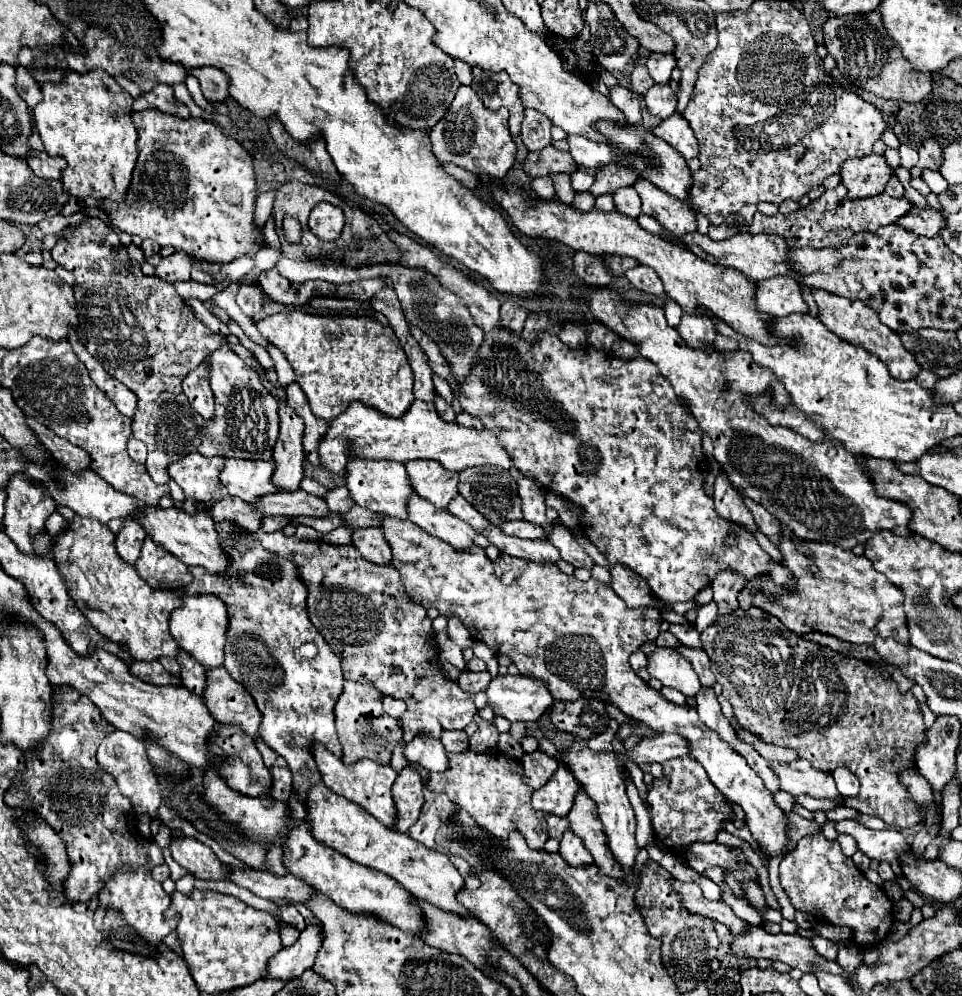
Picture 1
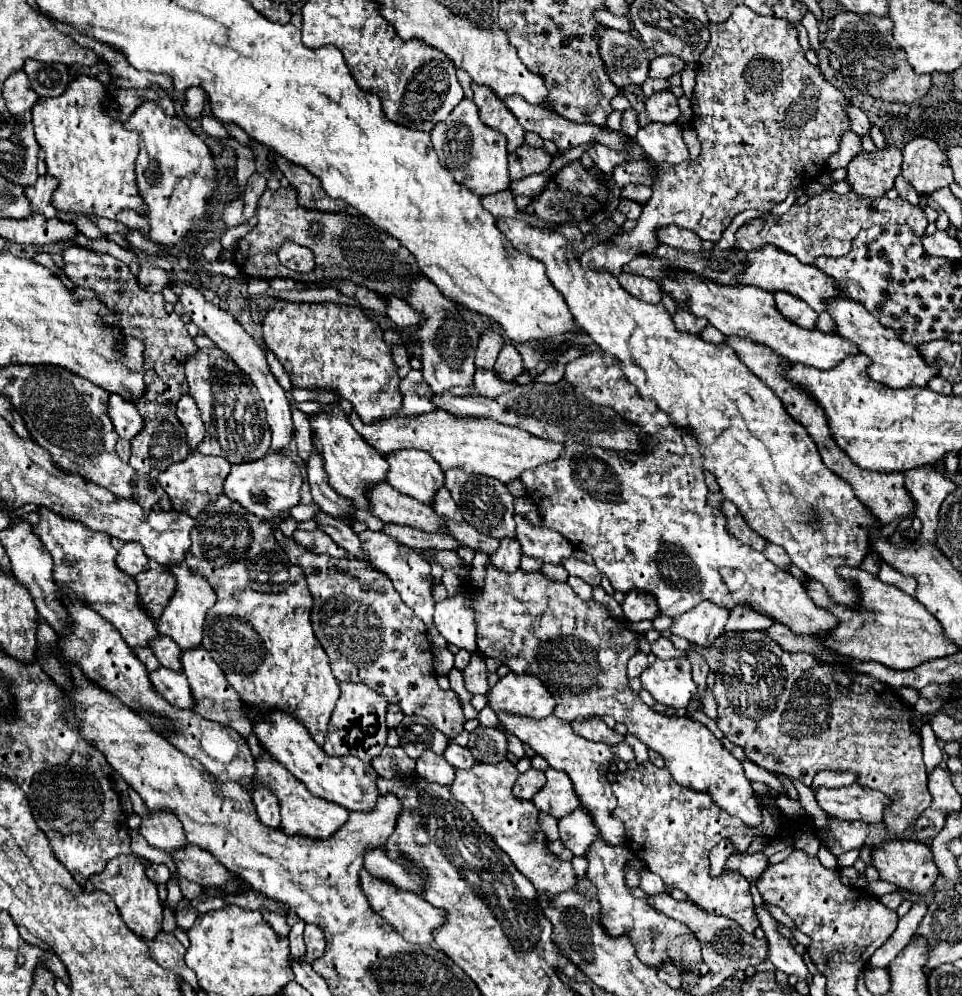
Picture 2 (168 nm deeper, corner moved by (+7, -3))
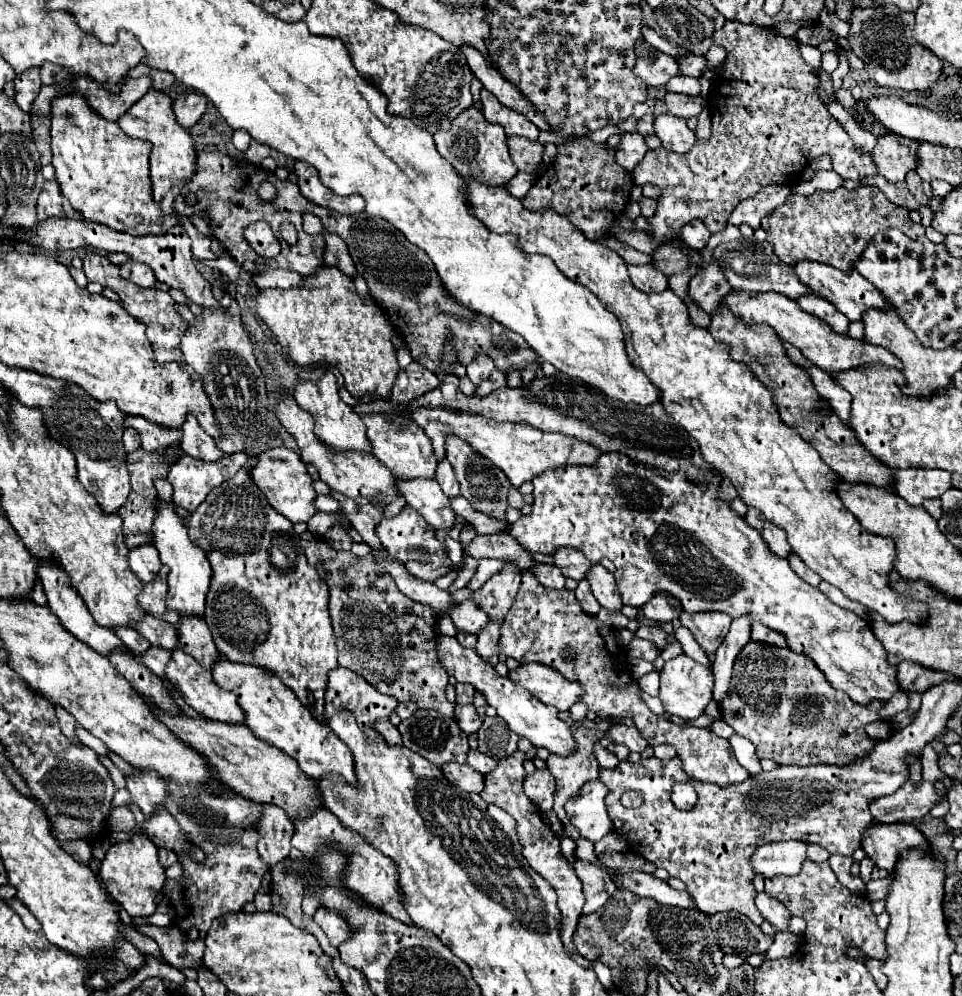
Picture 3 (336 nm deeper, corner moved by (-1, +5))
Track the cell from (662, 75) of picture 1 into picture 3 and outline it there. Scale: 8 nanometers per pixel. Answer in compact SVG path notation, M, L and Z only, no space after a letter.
M688 55L686 59L678 59L678 61L680 61L682 75L690 75L690 77L702 77L702 73L708 69L708 61L706 61L706 57Z

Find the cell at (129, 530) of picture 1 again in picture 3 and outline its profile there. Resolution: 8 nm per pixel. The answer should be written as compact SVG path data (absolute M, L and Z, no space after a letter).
M140 545L140 547L130 549L128 559L130 559L130 569L134 569L134 573L144 583L150 583L162 567L162 563L158 559L158 551L154 545Z

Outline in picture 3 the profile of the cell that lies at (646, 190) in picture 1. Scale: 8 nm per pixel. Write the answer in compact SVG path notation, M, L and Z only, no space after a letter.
M696 221L696 225L688 223L682 227L682 241L694 251L702 251L706 247L708 239L710 239L710 231L706 229L706 225L702 221Z

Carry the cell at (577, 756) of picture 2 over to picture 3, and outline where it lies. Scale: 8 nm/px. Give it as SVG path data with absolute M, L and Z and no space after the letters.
M440 637L436 649L438 649L438 659L446 669L446 673L456 677L456 681L472 685L478 693L482 693L486 703L496 709L498 717L502 717L514 733L532 741L534 747L544 747L550 753L568 755L570 751L574 751L574 739L570 727L558 719L558 711L554 707L540 703L540 699L536 699L530 691L526 691L518 683L512 683L508 677L500 677L490 663L486 663L484 659L480 659L480 655L476 655L474 649L462 647L454 637Z

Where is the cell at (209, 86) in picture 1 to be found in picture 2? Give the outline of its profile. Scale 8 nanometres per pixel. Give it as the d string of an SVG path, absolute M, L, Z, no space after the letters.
M190 87L186 91L186 105L184 105L184 113L188 117L200 117L204 111L204 105L208 101L208 95L204 95L204 91L200 91L198 87Z

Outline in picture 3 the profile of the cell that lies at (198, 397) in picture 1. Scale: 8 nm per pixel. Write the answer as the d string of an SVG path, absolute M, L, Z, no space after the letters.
M188 415L186 423L182 425L182 451L194 459L204 459L204 461L216 461L222 459L226 453L222 453L216 445L216 441L204 433L204 429L198 425L198 421Z

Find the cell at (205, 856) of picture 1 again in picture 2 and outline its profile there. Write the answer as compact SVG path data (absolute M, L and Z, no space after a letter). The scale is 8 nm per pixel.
M168 811L150 813L142 819L140 835L156 849L164 849L166 853L180 851L188 845L188 839L184 839L184 829L180 827L180 821L176 815Z

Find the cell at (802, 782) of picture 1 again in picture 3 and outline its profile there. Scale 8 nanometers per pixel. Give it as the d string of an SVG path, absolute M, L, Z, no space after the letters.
M904 783L898 791L888 797L880 797L870 805L872 817L878 823L910 823L928 815L928 811L942 801L942 795L936 793L934 783Z

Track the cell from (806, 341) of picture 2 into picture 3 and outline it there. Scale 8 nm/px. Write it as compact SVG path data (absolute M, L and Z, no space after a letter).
M732 291L730 295L724 297L724 303L734 311L734 315L738 315L740 319L744 319L748 323L754 321L754 323L770 325L780 339L798 347L808 361L812 361L816 367L820 367L822 371L826 371L830 375L832 375L832 371L846 371L846 369L864 367L864 365L888 365L898 371L902 371L902 367L904 367L900 363L900 359L896 359L884 347L876 347L866 341L856 341L848 335L834 333L832 329L828 329L828 325L824 321L816 319L814 315L808 315L804 309L800 309L798 303L794 303L792 299L788 299L780 293Z

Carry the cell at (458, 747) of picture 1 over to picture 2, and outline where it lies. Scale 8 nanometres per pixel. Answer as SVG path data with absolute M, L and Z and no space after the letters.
M454 741L448 743L448 747L446 747L446 751L444 751L444 757L446 757L446 761L448 761L452 767L456 767L456 769L468 769L468 767L472 767L472 763L474 763L472 753L470 753L466 747L456 745Z

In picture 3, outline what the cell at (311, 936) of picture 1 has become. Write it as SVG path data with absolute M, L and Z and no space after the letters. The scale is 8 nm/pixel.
M320 907L314 913L314 921L322 927L322 931L326 933L326 937L330 939L332 945L344 943L350 935L350 927L348 927L346 919L336 911L328 911L326 907Z

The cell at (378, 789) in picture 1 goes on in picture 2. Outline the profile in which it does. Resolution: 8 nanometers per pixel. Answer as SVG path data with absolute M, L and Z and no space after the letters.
M272 711L266 715L264 721L254 725L254 733L258 735L264 749L276 761L280 761L296 779L300 779L310 793L326 801L338 803L348 811L372 811L372 807L376 805L376 799L380 797L380 791L376 787L376 769L356 757L326 755L324 749L310 739L306 727L292 715L286 715L284 711Z

